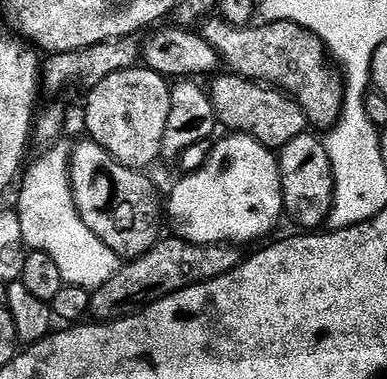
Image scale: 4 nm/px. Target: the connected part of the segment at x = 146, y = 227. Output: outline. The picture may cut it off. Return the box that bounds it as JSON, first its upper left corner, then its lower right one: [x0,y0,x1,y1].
[73,149,163,259]

